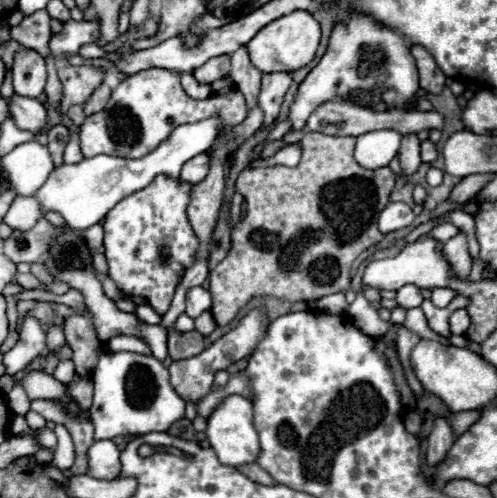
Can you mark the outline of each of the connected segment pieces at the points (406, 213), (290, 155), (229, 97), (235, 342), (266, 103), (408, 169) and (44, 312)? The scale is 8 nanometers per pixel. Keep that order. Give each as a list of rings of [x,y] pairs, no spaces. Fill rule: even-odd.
[[[390,202],[382,214],[380,214],[380,220],[378,220],[378,226],[384,234],[388,232],[394,232],[394,230],[400,230],[400,228],[406,228],[414,222],[414,212],[408,204],[404,202]]]
[[[288,144],[282,147],[274,156],[270,158],[260,158],[250,162],[248,168],[256,168],[256,166],[276,166],[284,165],[288,167],[295,167],[300,162],[302,155],[302,148],[299,144]]]
[[[148,68],[122,80],[112,90],[112,96],[104,106],[104,110],[86,116],[84,124],[80,126],[80,148],[84,158],[92,158],[98,154],[142,158],[154,148],[158,148],[162,140],[168,140],[170,132],[178,124],[192,124],[210,116],[218,116],[222,124],[216,138],[218,142],[248,116],[248,104],[242,92],[238,92],[238,88],[232,88],[224,96],[212,94],[206,100],[194,100],[180,86],[180,74],[164,68]]]
[[[254,310],[250,312],[232,332],[228,332],[226,336],[222,336],[220,340],[216,340],[210,348],[206,348],[204,352],[200,352],[198,356],[192,356],[192,358],[186,358],[186,360],[174,360],[170,364],[170,386],[176,390],[176,394],[186,400],[186,402],[198,402],[202,400],[210,390],[212,390],[212,384],[214,384],[214,374],[220,372],[220,370],[226,370],[230,364],[234,364],[236,360],[242,360],[246,358],[248,354],[252,354],[258,346],[258,342],[262,340],[264,332],[268,328],[268,322],[266,322],[266,314],[264,310]]]
[[[270,72],[262,76],[262,88],[260,88],[260,96],[258,96],[258,104],[264,112],[264,126],[270,126],[282,106],[284,94],[288,90],[288,86],[292,84],[292,78],[288,72]]]
[[[408,134],[402,138],[402,146],[398,152],[402,174],[412,176],[420,168],[420,140],[416,134]]]
[[[38,302],[38,306],[36,306],[34,310],[30,310],[28,314],[36,316],[36,318],[42,322],[42,326],[46,326],[46,322],[58,322],[58,324],[64,322],[64,318],[58,318],[58,316],[54,314],[50,302]]]

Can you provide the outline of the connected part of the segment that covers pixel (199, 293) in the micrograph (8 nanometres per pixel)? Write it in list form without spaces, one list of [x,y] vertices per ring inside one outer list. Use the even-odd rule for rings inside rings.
[[[196,286],[190,288],[190,292],[186,292],[185,313],[192,319],[197,318],[204,310],[210,310],[210,306],[212,306],[212,298],[209,290]]]

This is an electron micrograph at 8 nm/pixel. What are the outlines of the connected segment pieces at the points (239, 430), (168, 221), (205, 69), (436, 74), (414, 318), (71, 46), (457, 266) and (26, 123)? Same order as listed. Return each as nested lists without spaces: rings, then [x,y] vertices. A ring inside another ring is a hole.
[[[238,394],[226,396],[214,408],[214,412],[208,416],[206,438],[208,438],[210,446],[214,448],[218,460],[226,466],[238,468],[242,464],[256,462],[256,456],[260,452],[260,442],[258,442],[258,434],[256,434],[254,424],[252,424],[252,402],[244,396],[238,396]]]
[[[158,176],[148,188],[120,200],[104,218],[104,246],[110,278],[122,292],[148,298],[158,314],[168,310],[176,290],[178,272],[194,262],[198,248],[198,238],[186,216],[190,188],[190,184],[178,184],[168,176]],[[162,250],[168,252],[168,262],[162,262]]]
[[[228,54],[214,56],[202,68],[194,70],[194,78],[202,84],[212,84],[220,78],[226,78],[228,74],[230,74],[230,56]]]
[[[412,46],[410,48],[416,66],[418,66],[418,74],[420,74],[420,88],[424,88],[430,94],[440,94],[446,82],[446,76],[442,74],[442,70],[436,66],[434,58],[422,48],[422,46]]]
[[[408,308],[408,310],[406,310],[406,328],[412,330],[414,334],[418,334],[420,338],[440,340],[440,336],[438,336],[434,330],[430,330],[428,320],[426,320],[422,308]]]
[[[66,20],[62,22],[62,30],[60,32],[52,32],[50,34],[50,54],[56,60],[62,58],[70,58],[76,56],[78,50],[84,44],[94,44],[96,40],[100,40],[102,32],[100,32],[100,22],[98,20]]]
[[[462,232],[444,244],[442,256],[446,256],[446,262],[450,264],[454,276],[458,276],[460,280],[466,280],[468,278],[472,260],[470,260],[470,254],[468,254],[466,236]]]
[[[16,92],[8,100],[10,100],[10,116],[20,130],[38,132],[42,128],[42,120],[46,120],[46,108],[40,100],[20,96]]]

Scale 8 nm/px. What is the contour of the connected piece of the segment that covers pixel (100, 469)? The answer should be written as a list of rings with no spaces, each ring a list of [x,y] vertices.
[[[94,440],[86,452],[88,476],[100,480],[114,480],[120,476],[120,450],[112,440]]]

